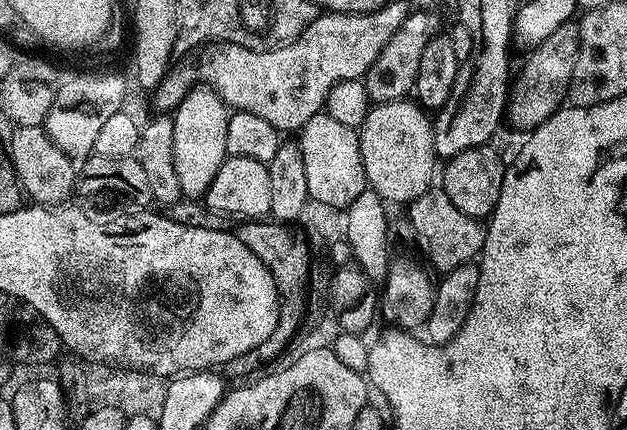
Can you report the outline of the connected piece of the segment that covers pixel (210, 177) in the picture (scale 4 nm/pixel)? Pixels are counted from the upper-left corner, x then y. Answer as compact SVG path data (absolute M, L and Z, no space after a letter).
M196 86L185 92L180 105L174 110L174 171L178 174L180 191L185 197L200 198L207 192L210 182L214 182L214 174L224 164L228 151L226 150L226 126L230 108L224 105L222 97L208 86Z

